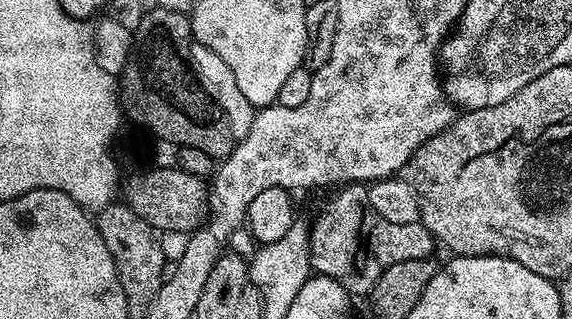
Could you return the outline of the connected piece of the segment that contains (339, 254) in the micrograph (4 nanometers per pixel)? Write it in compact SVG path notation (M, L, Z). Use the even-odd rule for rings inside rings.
M352 182L340 190L333 200L325 202L324 209L316 216L316 221L311 221L308 245L312 250L313 269L321 276L332 276L353 297L367 297L378 282L378 278L382 278L382 274L386 274L386 270L390 270L394 262L410 262L410 258L429 258L433 255L432 251L437 251L436 240L430 234L430 230L426 230L424 224L417 222L397 226L394 222L386 222L382 214L374 211L370 206L368 188L363 183Z

